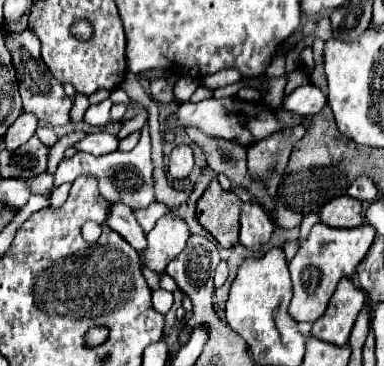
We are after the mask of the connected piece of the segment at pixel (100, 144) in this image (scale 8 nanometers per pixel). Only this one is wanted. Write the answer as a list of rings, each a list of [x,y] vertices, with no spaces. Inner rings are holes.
[[[100,131],[100,133],[92,133],[92,135],[86,135],[84,141],[76,143],[76,149],[78,151],[88,151],[92,155],[106,155],[106,153],[112,153],[116,151],[120,145],[120,139],[108,131]]]

